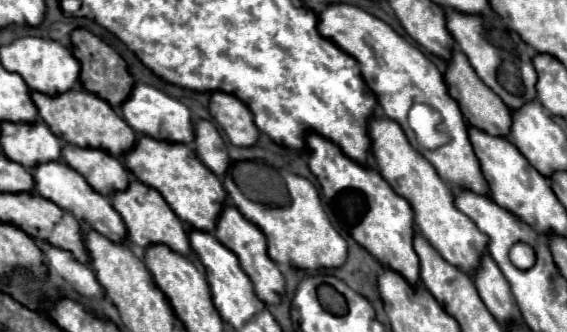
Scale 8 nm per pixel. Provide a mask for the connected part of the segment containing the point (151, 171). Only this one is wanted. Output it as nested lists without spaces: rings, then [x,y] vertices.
[[[138,137],[132,151],[124,155],[126,169],[144,185],[160,191],[172,211],[192,229],[210,233],[226,205],[226,191],[222,181],[196,157],[192,145],[166,143],[152,137]]]

